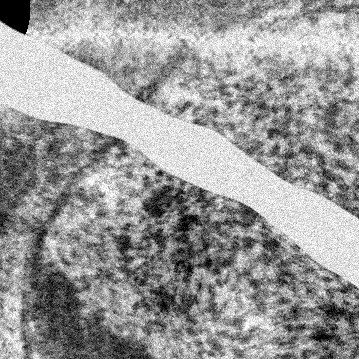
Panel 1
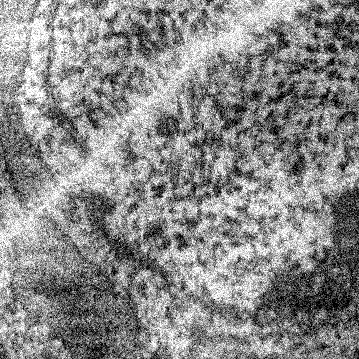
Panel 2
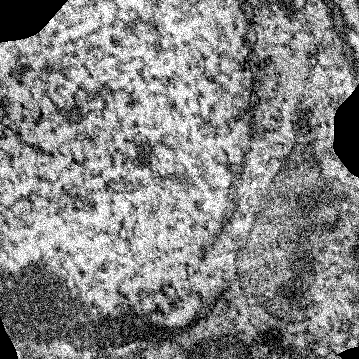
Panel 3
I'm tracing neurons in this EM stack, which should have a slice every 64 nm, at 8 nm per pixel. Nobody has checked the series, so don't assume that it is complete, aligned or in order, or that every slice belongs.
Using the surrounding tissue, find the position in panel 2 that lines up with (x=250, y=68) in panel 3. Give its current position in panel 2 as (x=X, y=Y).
(x=67, y=103)

